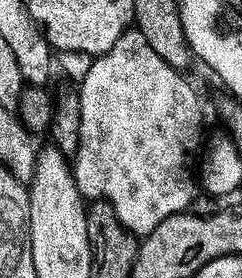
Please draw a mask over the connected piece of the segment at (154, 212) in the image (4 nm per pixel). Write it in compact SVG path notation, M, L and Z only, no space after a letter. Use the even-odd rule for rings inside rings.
M131 30L122 35L120 42L116 42L116 46L112 46L110 52L105 52L103 56L95 59L92 70L88 70L88 78L84 78L84 82L80 86L80 92L82 92L82 121L78 124L78 157L73 157L72 160L74 181L78 184L78 189L81 190L87 201L106 200L109 202L116 210L119 222L133 236L139 238L151 236L156 230L156 226L160 226L160 222L164 222L173 216L189 213L191 211L190 203L194 200L196 165L199 163L200 153L203 151L202 131L206 128L206 116L202 113L202 100L198 97L197 90L182 76L185 75L179 69L168 66L168 62L164 58L160 58L160 54L156 50L152 50L152 42L148 42L148 38L144 38L142 32Z

